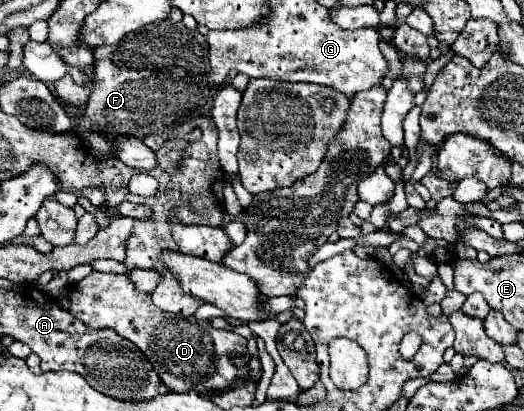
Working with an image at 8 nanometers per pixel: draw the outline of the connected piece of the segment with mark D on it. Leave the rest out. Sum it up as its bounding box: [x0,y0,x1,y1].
[68,271,250,395]

